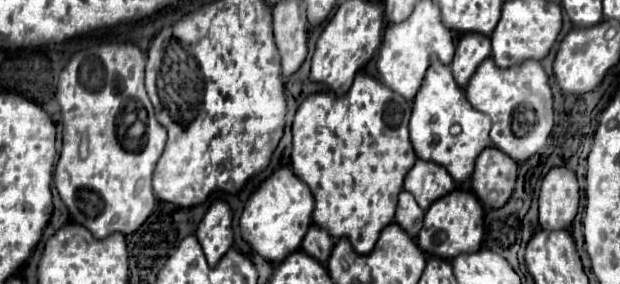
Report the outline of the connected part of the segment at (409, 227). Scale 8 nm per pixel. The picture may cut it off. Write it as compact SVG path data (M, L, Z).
M406 190L400 192L398 198L398 210L396 210L396 222L412 236L416 238L420 228L422 228L422 218L424 218L424 210L416 204L414 196Z

